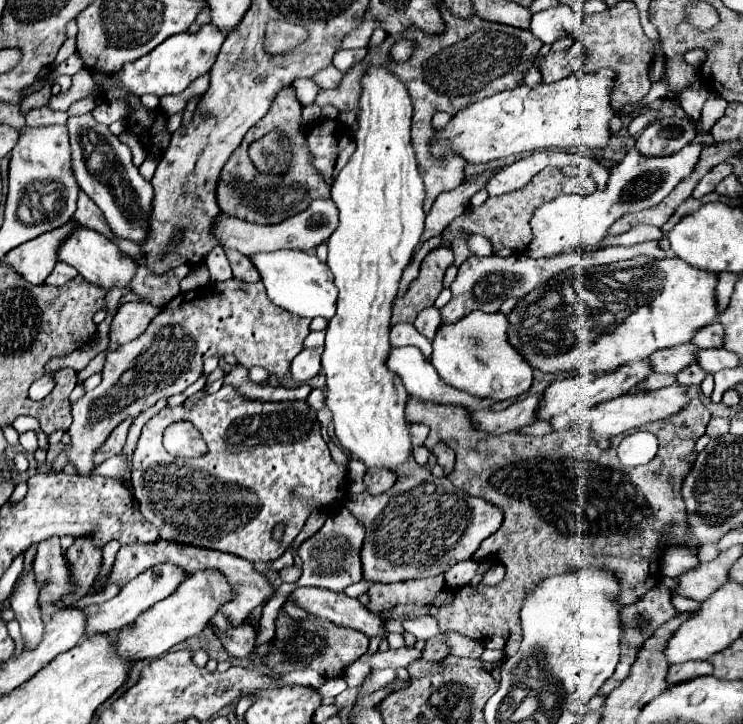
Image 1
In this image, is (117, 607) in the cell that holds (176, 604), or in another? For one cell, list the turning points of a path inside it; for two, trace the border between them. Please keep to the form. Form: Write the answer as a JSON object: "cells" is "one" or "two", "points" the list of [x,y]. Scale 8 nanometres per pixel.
{"cells":"two","points":[[120,630],[132,625],[139,615],[153,607],[155,603],[167,599],[167,597],[175,593],[177,587],[183,583],[188,574]]}

